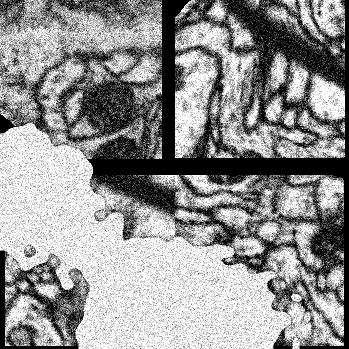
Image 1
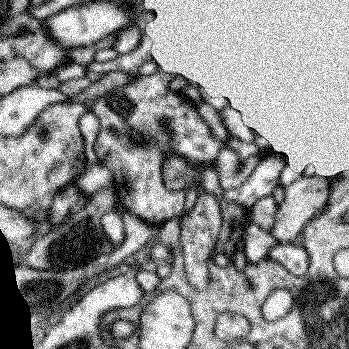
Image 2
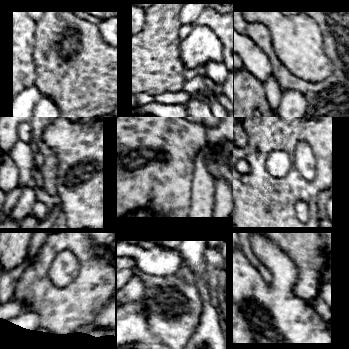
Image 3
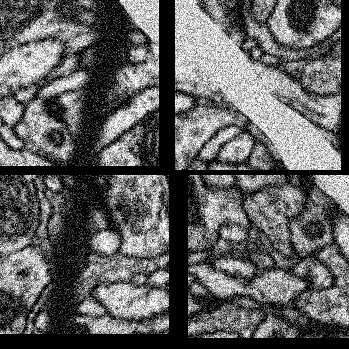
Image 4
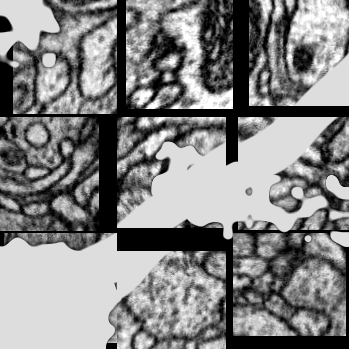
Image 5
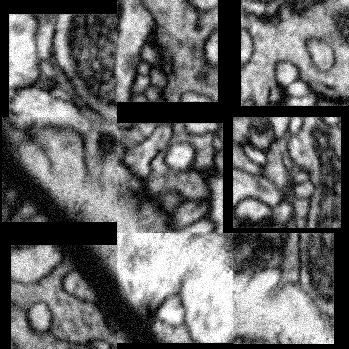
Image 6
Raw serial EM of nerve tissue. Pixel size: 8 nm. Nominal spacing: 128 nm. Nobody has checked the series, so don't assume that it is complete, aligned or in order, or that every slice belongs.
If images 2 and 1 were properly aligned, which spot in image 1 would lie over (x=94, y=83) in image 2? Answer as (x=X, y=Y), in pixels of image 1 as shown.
(x=222, y=152)

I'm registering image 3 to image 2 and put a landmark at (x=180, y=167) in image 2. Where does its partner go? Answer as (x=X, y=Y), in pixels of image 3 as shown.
(x=167, y=148)

